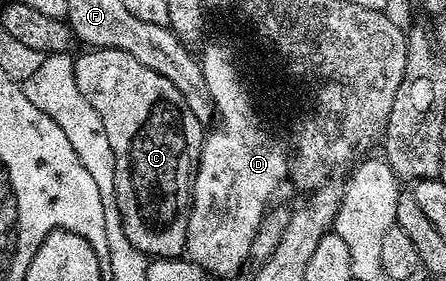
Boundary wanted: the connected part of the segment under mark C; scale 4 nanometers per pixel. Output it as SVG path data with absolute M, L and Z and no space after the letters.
M91 48L83 50L75 56L75 73L77 74L77 90L85 94L89 106L101 114L101 122L105 122L105 134L109 134L109 146L113 146L113 158L115 159L115 193L117 194L117 206L121 210L121 222L125 226L125 234L137 250L141 250L149 258L179 258L184 255L187 246L187 227L189 226L189 214L191 213L191 191L195 185L195 168L199 165L199 155L203 149L203 137L205 125L197 120L196 115L189 110L188 103L181 96L173 83L155 70L151 70L144 63L135 59L133 54L121 49Z

